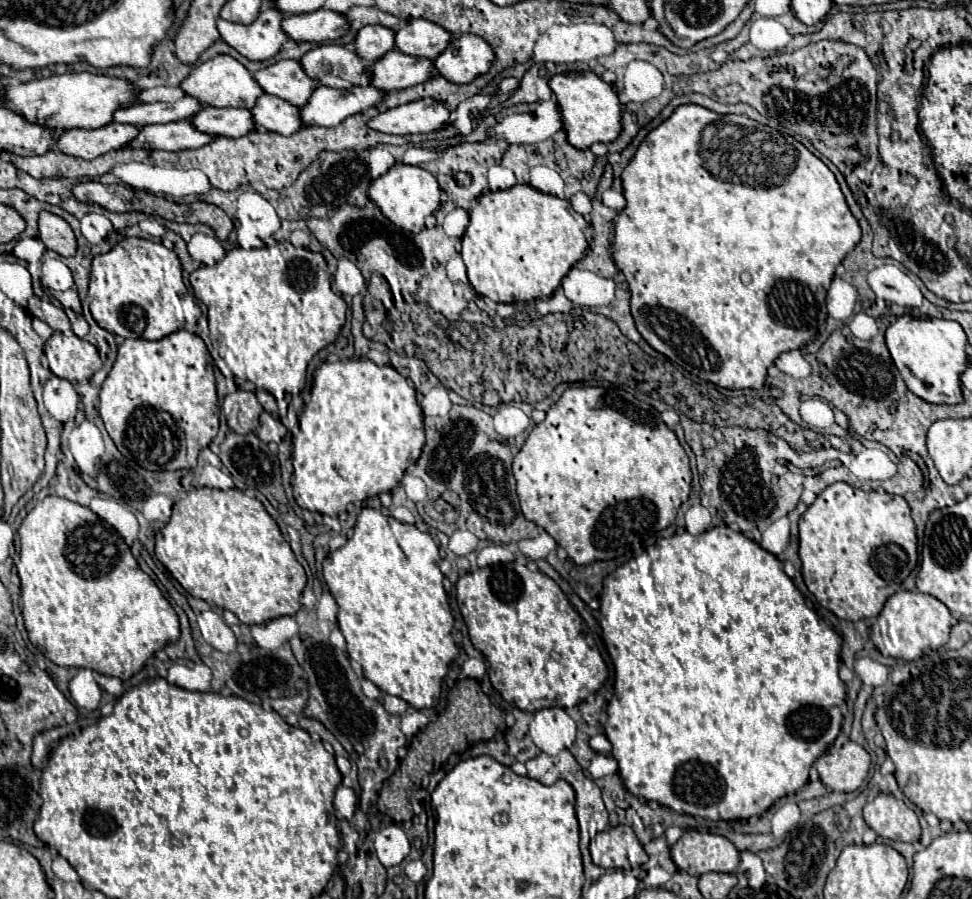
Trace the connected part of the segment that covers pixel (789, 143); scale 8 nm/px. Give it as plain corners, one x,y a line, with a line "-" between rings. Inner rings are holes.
684,104
676,108
672,116
666,118
658,128
646,134
638,152
622,172
622,184
626,208
614,220
612,248
614,262
626,276
628,290
632,294
632,316
642,338
674,364
722,388
762,388
768,366
774,364
782,352
802,348
810,338
818,334
818,328
828,316
826,290
830,286
834,270
842,258
860,242
860,226
852,216
830,168
790,134
784,138
778,130
762,126
746,116
722,116
698,104

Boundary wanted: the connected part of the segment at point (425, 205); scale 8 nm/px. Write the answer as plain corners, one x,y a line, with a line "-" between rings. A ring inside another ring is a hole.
394,164
384,176
372,182
370,186
370,200
384,212
384,216
394,222
398,228
404,228
412,234
418,234
424,228
424,220
428,214
432,214
440,206
440,186
436,178
420,168
420,166
408,166
408,164

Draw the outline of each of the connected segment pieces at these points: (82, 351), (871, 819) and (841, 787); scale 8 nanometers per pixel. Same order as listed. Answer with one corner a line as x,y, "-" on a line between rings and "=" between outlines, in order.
54,332
44,344
44,354
50,370
70,382
86,380
102,366
96,346
74,334
=
878,794
868,802
864,806
864,820
880,838
900,842
916,842
920,838
916,812
892,794
=
846,742
840,750
832,750
824,756
820,756
816,760
816,770
820,774
820,780
822,784
828,788
828,790
834,790
834,792
854,792
862,786
864,778
868,776
868,770
870,770
870,754
856,742

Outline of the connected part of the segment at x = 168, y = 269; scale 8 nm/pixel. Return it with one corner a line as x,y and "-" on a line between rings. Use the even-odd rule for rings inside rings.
124,238
108,254
92,260
88,304
98,326
122,338
160,340
176,330
194,326
202,314
184,286
174,250
144,238

